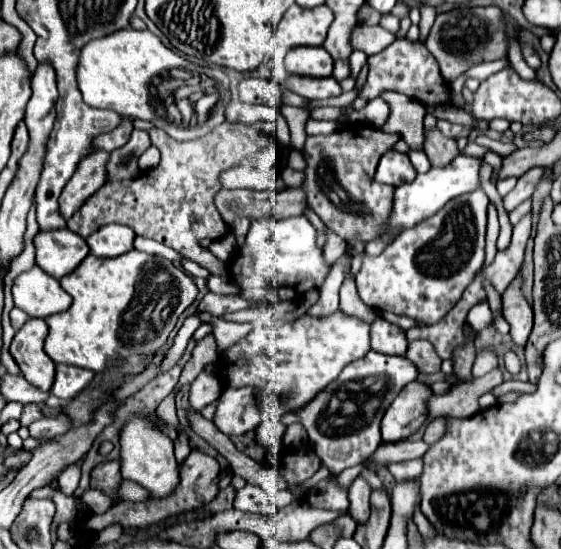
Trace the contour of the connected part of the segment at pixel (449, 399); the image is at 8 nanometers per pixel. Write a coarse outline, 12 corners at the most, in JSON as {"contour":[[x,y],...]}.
{"contour":[[500,369],[430,395],[428,419],[470,417],[478,397],[504,383]]}

